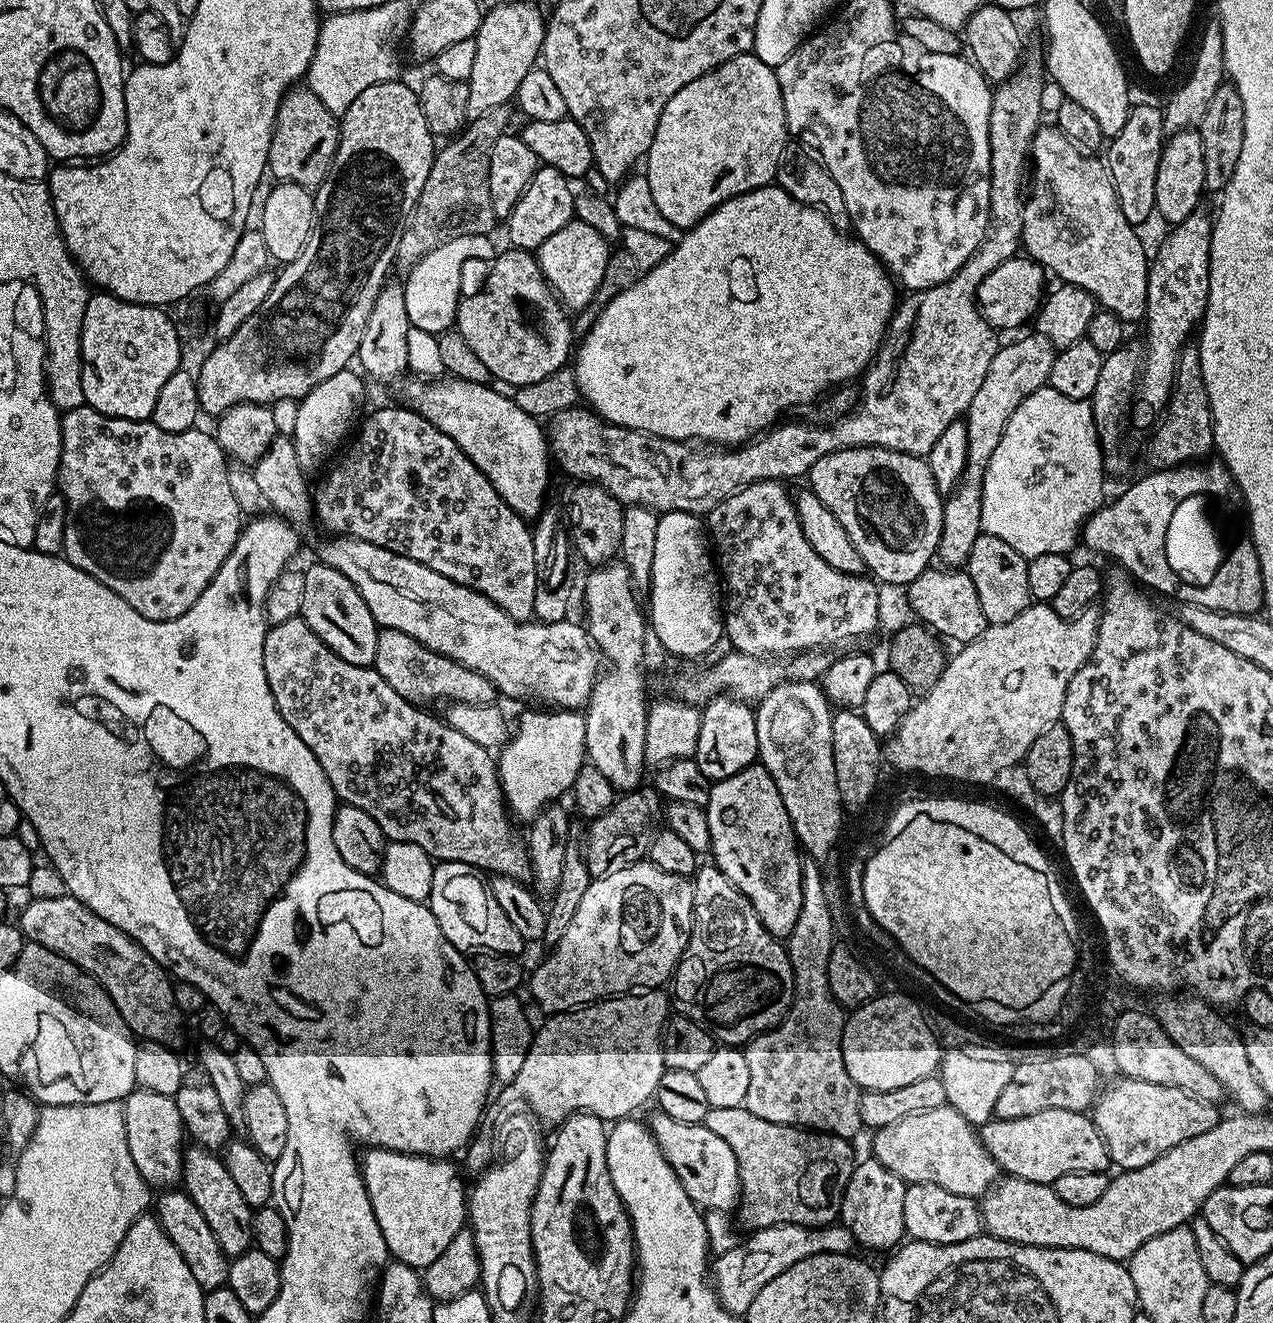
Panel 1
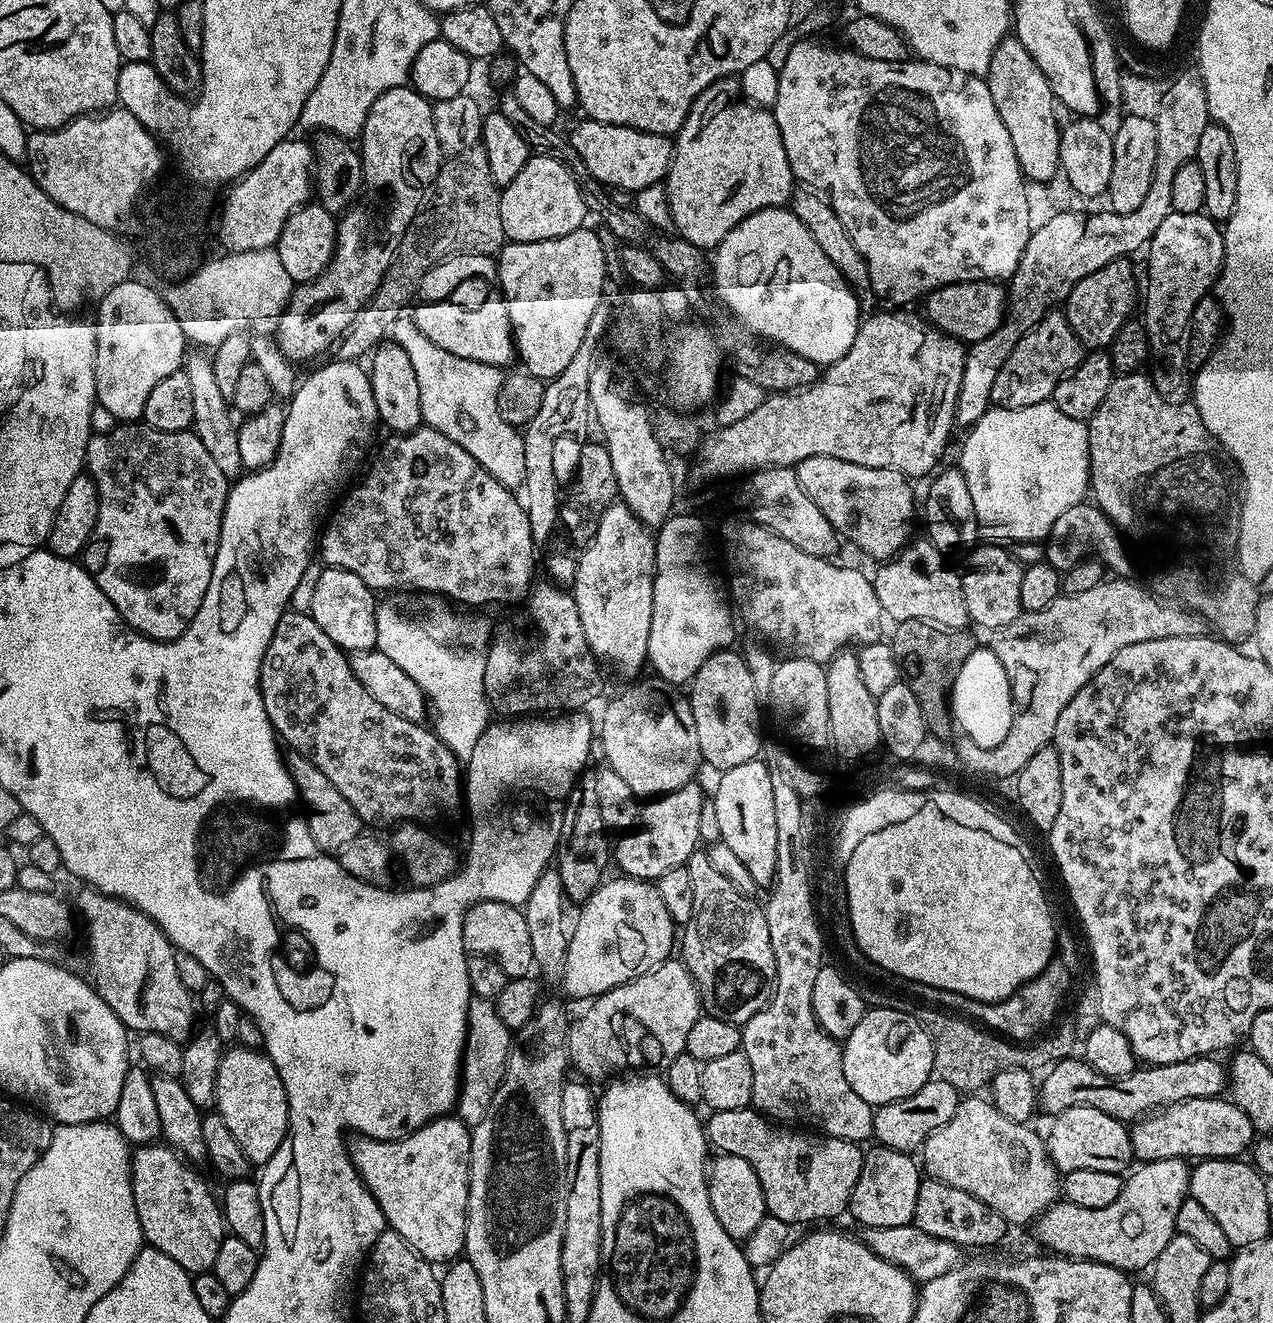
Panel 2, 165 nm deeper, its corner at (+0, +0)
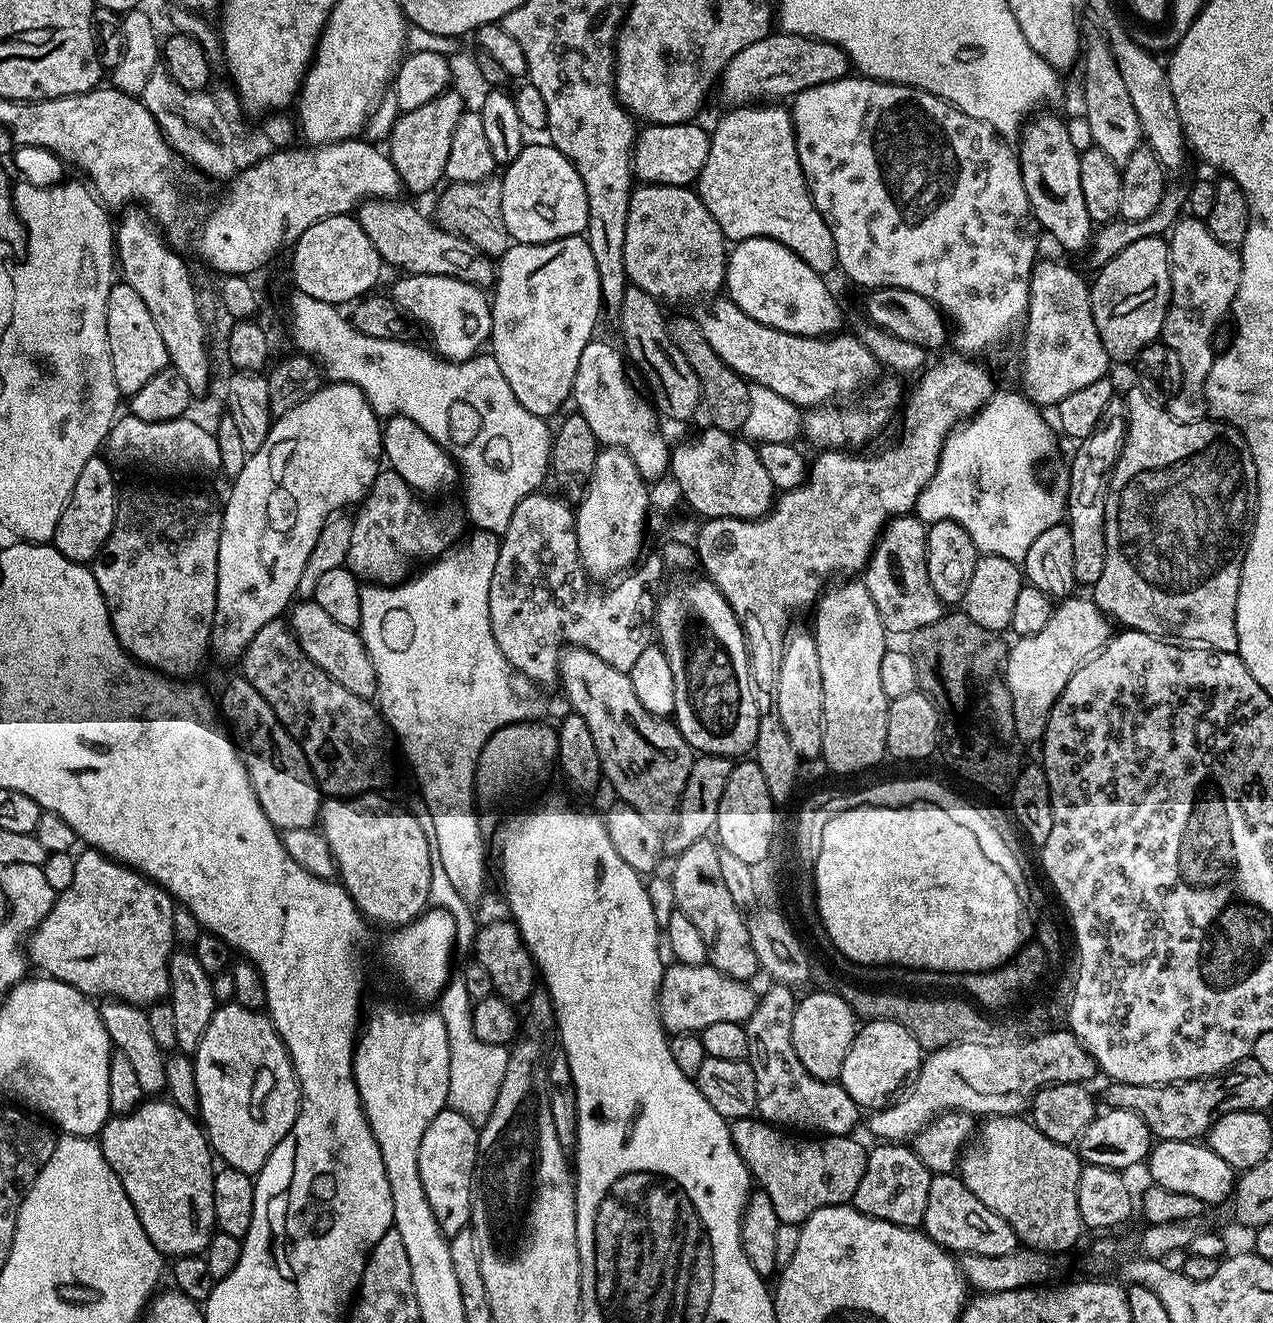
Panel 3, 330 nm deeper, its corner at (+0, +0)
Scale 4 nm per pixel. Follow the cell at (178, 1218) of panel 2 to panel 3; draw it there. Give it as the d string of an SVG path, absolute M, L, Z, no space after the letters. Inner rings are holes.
M148 1098L137 1104L131 1112L116 1114L109 1118L104 1124L104 1129L100 1132L98 1143L106 1162L114 1170L114 1174L118 1174L118 1178L138 1214L138 1222L142 1222L142 1230L146 1230L150 1242L154 1242L157 1250L168 1258L194 1256L203 1253L211 1242L216 1228L216 1219L214 1218L214 1182L212 1181L214 1175L214 1167L212 1168L214 1153L209 1145L207 1136L204 1134L203 1127L189 1113L182 1111L177 1104L173 1104L171 1100L167 1098Z

